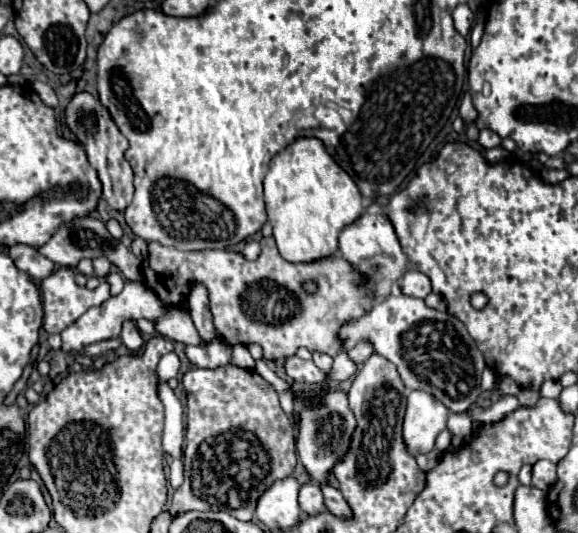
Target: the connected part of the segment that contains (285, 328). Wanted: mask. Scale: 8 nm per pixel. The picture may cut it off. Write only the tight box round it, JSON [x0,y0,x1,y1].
[142,237,372,361]

